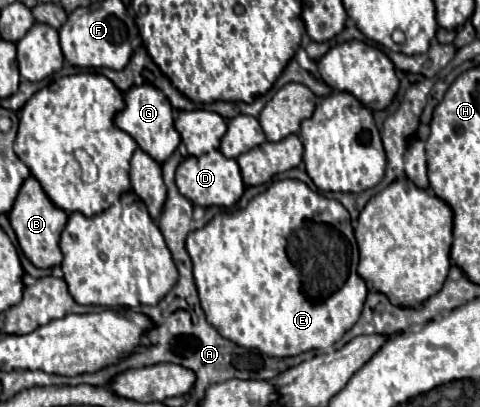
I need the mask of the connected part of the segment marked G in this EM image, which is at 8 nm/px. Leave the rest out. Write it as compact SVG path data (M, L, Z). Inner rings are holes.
M152 85L132 87L132 91L128 91L124 97L126 97L126 107L116 115L116 125L122 131L126 131L138 143L138 147L144 153L148 153L154 161L164 163L176 151L176 147L180 145L180 135L174 129L174 109L172 109L172 105Z

